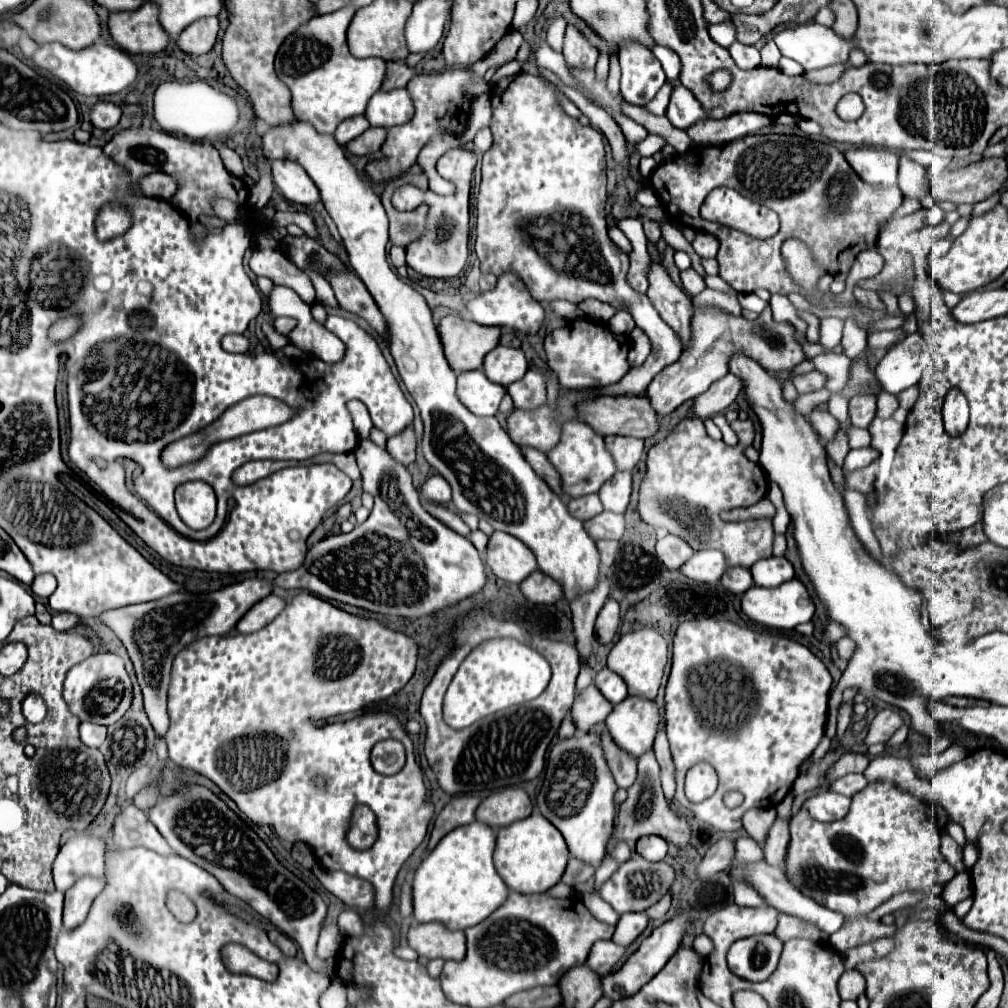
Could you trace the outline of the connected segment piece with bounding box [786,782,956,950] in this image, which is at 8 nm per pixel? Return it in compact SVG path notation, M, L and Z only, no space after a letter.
M872 782L852 796L850 812L842 820L824 824L812 820L806 810L800 810L796 816L792 816L790 844L786 850L786 876L804 896L822 902L822 906L836 910L848 918L848 922L830 938L830 944L834 948L848 950L896 932L896 926L870 922L864 918L864 914L900 892L912 892L914 888L918 888L918 892L930 892L936 882L950 882L956 876L956 870L946 862L940 852L938 818L928 812L926 802L898 790L890 782Z

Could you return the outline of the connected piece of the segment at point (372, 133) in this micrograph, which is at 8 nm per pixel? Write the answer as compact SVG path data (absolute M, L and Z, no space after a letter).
M368 128L362 136L358 136L356 140L350 140L350 144L346 144L346 150L356 154L356 156L376 154L380 150L384 138L386 138L386 130L382 130L382 128Z

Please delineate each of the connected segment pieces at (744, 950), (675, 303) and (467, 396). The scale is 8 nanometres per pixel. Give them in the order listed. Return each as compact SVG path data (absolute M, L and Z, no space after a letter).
M756 934L736 940L728 950L728 968L750 982L766 980L778 966L782 942L776 934Z
M654 260L648 266L648 292L646 292L646 296L654 304L654 308L662 316L662 320L666 324L670 324L684 340L684 346L688 346L692 302L686 296L686 292L672 282L666 268Z
M470 370L458 374L456 394L472 414L494 416L504 396L504 386L490 382L482 370Z

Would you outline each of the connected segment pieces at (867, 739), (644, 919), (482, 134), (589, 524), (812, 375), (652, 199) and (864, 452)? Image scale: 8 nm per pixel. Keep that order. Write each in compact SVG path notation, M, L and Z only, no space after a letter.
M888 708L880 710L868 726L868 732L864 736L864 744L870 746L870 744L878 744L878 742L888 742L900 724L902 724L902 718L898 712L888 710Z
M644 912L622 914L620 920L618 920L618 926L616 926L616 932L614 932L612 940L616 944L628 946L628 944L632 944L644 932L646 924L648 924L648 916Z
M482 128L482 130L476 134L476 138L474 138L474 146L476 146L478 152L486 152L486 150L490 148L490 144L492 144L492 134L490 134L490 130Z
M600 512L598 516L584 522L584 528L592 536L592 540L620 540L624 526L624 516L614 512Z
M814 370L814 372L808 372L808 374L802 374L802 376L796 376L794 378L794 384L796 384L796 390L798 394L808 394L808 392L814 392L814 390L820 390L824 388L828 382L828 376Z
M640 188L640 192L636 194L636 200L638 200L638 204L648 206L648 208L660 204L660 198L656 196L656 192L652 188Z
M872 446L868 448L858 448L858 450L850 450L846 460L844 460L844 472L854 472L860 470L864 466L868 466L870 462L874 462L878 458L878 450L874 450Z

